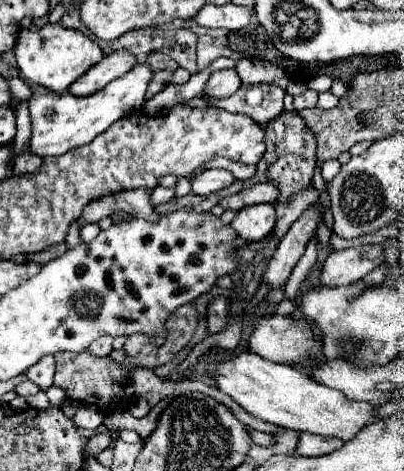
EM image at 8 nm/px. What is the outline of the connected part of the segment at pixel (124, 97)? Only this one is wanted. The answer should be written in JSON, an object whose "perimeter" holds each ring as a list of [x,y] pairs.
{"perimeter":[[[139,64],[127,76],[109,82],[103,90],[85,98],[73,96],[69,92],[33,96],[29,100],[29,116],[31,116],[29,152],[47,158],[47,156],[61,156],[69,150],[89,144],[113,122],[117,122],[123,116],[129,116],[133,110],[139,110],[145,104],[145,90],[151,76],[153,76],[151,68],[147,64]]]}

